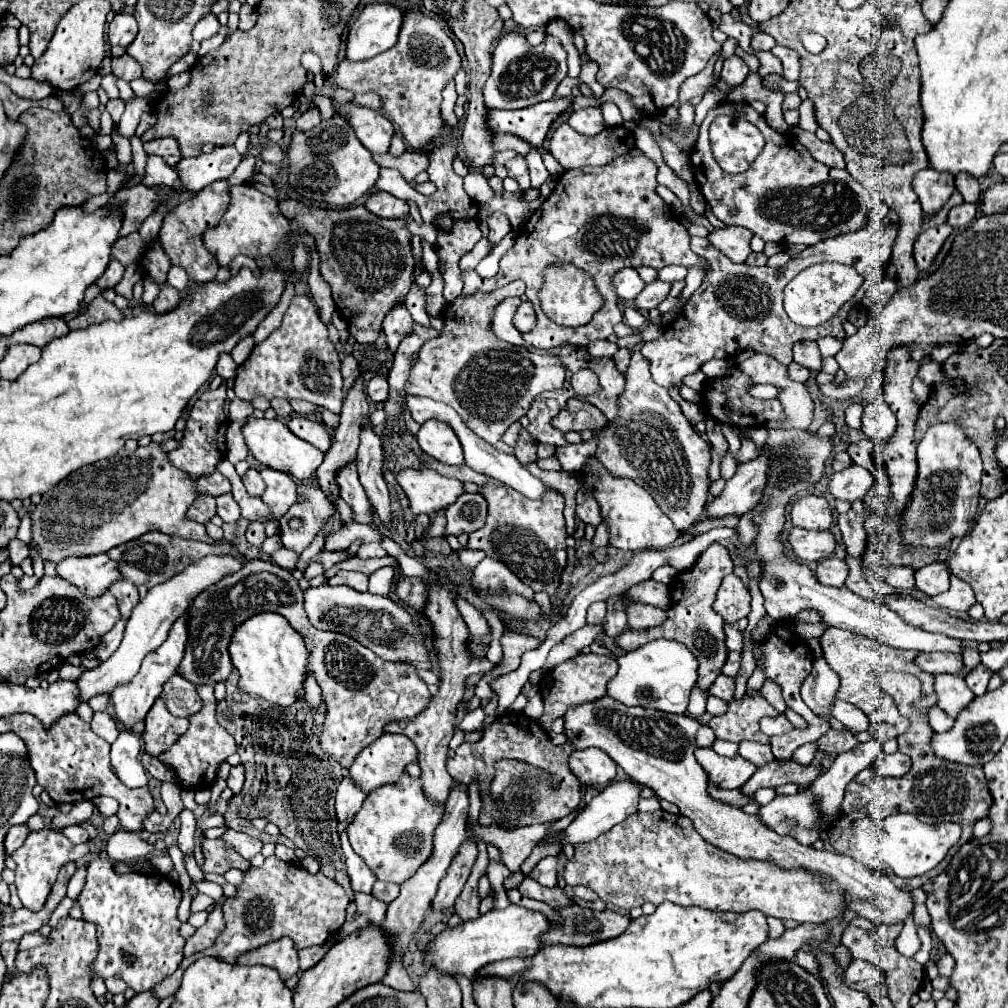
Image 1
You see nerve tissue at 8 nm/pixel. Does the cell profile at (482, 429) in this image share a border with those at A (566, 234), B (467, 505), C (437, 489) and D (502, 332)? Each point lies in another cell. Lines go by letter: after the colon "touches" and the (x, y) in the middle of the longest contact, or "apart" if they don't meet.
A: touches (499, 287)
B: apart
C: apart
D: touches (493, 319)

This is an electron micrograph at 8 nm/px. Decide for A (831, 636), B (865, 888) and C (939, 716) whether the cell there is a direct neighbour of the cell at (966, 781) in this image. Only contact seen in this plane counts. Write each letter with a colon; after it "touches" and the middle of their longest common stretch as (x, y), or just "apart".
A: touches (894, 699)
B: touches (845, 854)
C: touches (928, 721)

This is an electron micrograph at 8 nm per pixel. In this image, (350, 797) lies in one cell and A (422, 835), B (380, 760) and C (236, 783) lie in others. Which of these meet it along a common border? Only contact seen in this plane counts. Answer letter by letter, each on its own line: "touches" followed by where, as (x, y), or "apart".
A: touches (361, 806)
B: touches (357, 786)
C: apart

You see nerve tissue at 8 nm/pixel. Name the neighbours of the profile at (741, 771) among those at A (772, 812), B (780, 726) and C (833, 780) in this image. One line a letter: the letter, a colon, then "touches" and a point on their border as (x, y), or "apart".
A: apart
B: apart
C: apart

